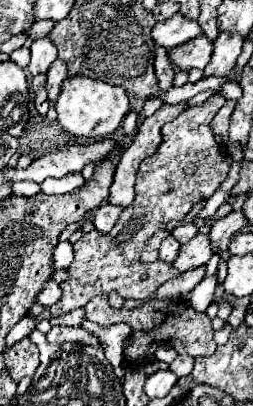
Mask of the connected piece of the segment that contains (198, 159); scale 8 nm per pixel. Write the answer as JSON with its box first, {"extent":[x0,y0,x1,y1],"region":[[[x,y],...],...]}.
{"extent":[47,95,229,317],"region":[[[213,95],[197,107],[187,107],[177,119],[163,125],[161,149],[151,159],[143,161],[147,171],[137,173],[135,201],[123,209],[119,223],[109,233],[99,233],[93,229],[91,233],[83,233],[83,237],[73,243],[75,259],[67,269],[69,279],[59,285],[63,295],[47,309],[53,317],[61,317],[75,307],[85,307],[93,297],[107,297],[113,291],[123,299],[147,299],[165,281],[183,275],[171,263],[141,263],[141,253],[157,229],[165,229],[171,221],[185,219],[191,207],[199,199],[211,197],[211,193],[227,177],[229,157],[225,147],[215,143],[211,131],[211,119],[217,115],[223,103],[225,97]]]}

